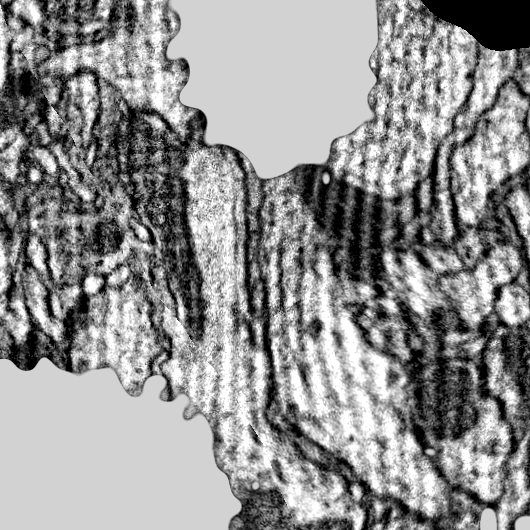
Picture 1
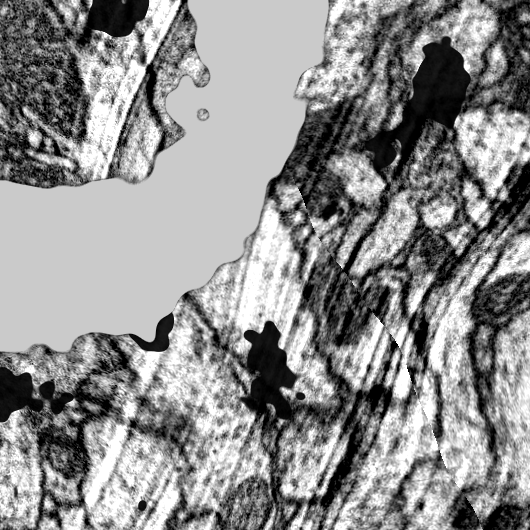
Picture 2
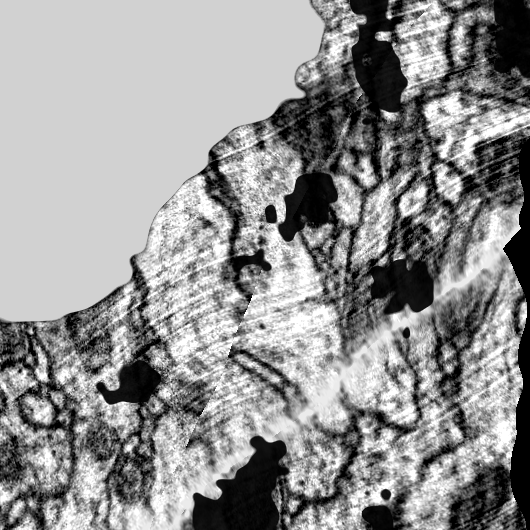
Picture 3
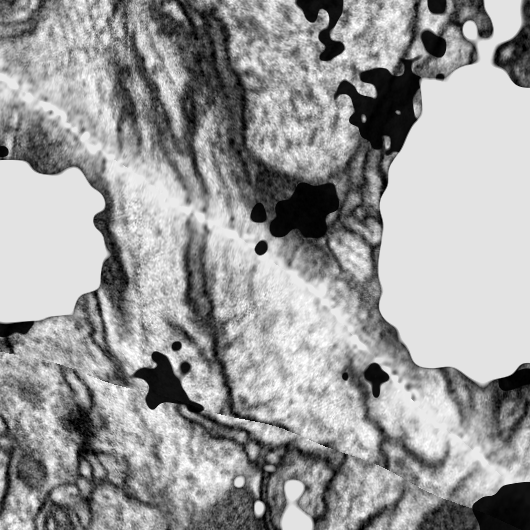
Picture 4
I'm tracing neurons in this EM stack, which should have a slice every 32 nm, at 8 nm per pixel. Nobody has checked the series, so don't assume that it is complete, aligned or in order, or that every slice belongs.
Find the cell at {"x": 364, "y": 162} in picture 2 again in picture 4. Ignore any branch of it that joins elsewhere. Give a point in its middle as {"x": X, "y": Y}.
{"x": 351, "y": 251}

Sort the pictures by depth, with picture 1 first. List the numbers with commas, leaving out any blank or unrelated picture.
1, 4, 3, 2

